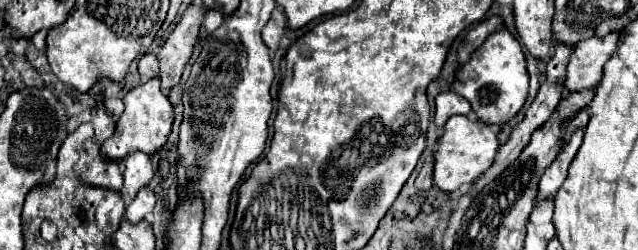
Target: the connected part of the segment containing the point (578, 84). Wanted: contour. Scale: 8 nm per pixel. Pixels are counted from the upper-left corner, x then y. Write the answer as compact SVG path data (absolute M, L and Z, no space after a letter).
M612 31L606 37L592 37L586 39L584 43L578 43L574 53L570 55L564 87L570 91L594 89L600 81L606 61L616 51L618 41L620 33Z

